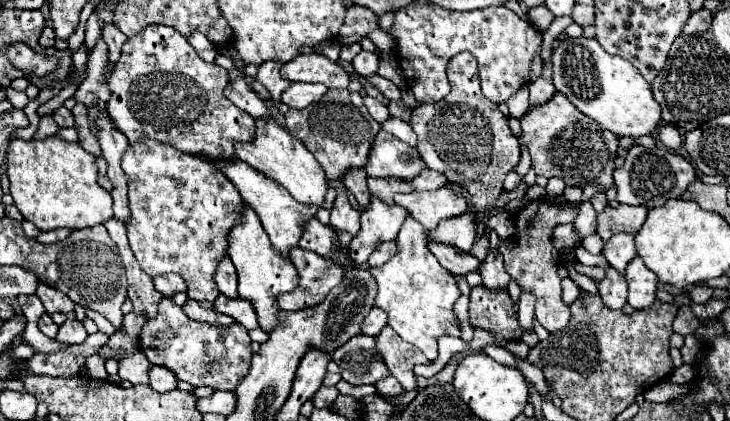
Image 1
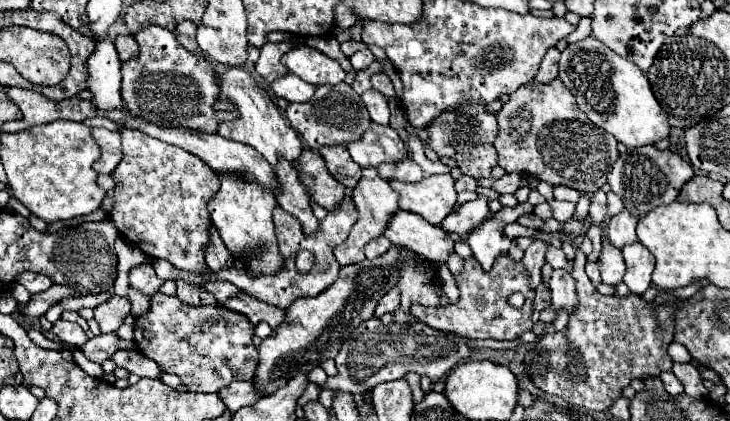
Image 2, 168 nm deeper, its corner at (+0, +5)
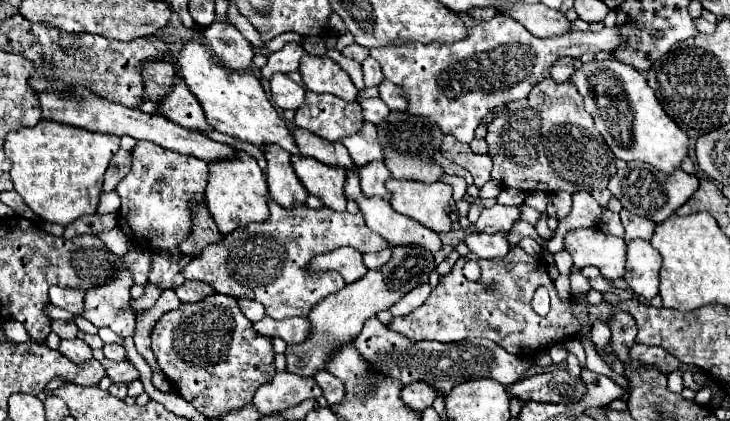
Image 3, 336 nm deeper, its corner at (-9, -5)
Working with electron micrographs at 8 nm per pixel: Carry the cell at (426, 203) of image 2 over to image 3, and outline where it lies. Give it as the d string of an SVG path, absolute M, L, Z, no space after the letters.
M388 178L386 188L392 198L390 204L396 212L416 220L418 224L442 234L448 232L452 222L444 208L452 200L452 188L444 182L416 182L416 180L396 180Z

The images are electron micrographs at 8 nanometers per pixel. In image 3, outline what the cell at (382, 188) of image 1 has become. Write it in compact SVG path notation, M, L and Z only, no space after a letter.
M390 110L388 118L376 126L380 144L384 146L384 164L394 178L420 180L420 182L438 182L444 170L434 162L434 152L440 148L444 134L434 122L426 118L416 118L406 110Z

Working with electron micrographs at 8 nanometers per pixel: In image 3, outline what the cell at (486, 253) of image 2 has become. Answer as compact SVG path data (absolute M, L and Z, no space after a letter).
M474 232L474 234L466 234L464 242L480 258L502 258L510 250L506 234L476 234Z

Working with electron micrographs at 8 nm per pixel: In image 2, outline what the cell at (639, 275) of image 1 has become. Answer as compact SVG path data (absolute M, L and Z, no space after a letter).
M639 242L625 246L621 252L623 252L625 264L627 264L623 282L627 284L629 292L643 294L651 284L651 274L653 274L653 266L655 266L653 254Z

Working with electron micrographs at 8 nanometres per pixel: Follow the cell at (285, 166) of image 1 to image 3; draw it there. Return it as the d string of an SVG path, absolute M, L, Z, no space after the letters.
M196 40L184 42L184 46L176 56L176 68L178 74L184 78L188 90L196 96L196 100L204 108L206 120L208 124L212 124L214 130L224 132L242 142L250 142L258 148L262 148L264 144L278 144L290 154L298 154L286 122L268 100L262 84L252 74L226 70L222 62L216 56L212 56L212 50L208 50L202 42Z

